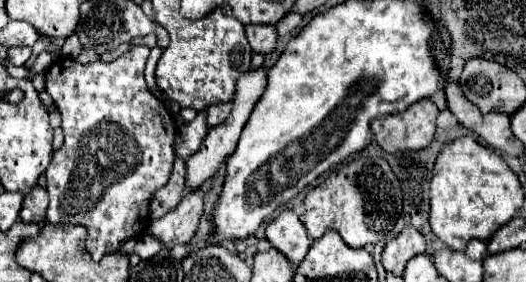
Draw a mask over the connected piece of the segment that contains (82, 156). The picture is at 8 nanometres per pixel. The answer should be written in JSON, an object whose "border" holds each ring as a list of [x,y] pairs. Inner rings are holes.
{"border":[[[135,45],[119,59],[105,63],[95,61],[81,65],[75,59],[59,57],[47,71],[45,91],[53,97],[59,113],[61,127],[65,133],[65,143],[53,155],[47,167],[47,193],[49,193],[49,223],[73,223],[85,225],[87,229],[87,251],[95,261],[103,255],[119,251],[121,243],[139,237],[149,225],[149,199],[165,185],[169,173],[173,171],[173,141],[175,141],[175,121],[165,109],[165,105],[147,89],[143,79],[143,69],[149,57],[147,45]]]}

